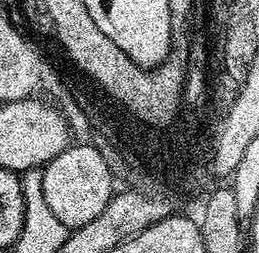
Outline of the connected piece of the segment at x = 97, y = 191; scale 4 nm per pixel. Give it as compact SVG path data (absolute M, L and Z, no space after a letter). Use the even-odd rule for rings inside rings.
M92 142L85 144L74 143L44 165L41 177L43 178L43 198L47 207L69 229L86 226L87 222L99 217L115 193L115 177L109 169L107 159L99 152Z

